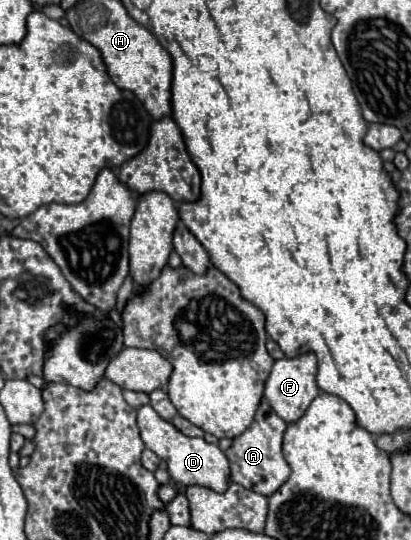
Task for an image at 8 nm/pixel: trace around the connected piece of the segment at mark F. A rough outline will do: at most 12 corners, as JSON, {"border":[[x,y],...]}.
{"border":[[316,355],[274,361],[268,405],[298,421],[318,397]]}

